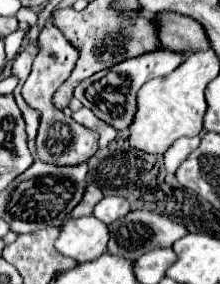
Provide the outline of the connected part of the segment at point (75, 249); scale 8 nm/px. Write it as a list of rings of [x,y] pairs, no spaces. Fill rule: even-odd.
[[[94,216],[70,218],[56,240],[56,250],[84,264],[106,252],[108,226]]]

